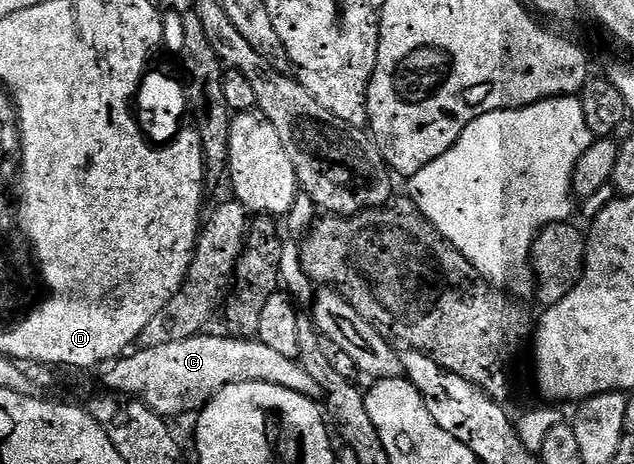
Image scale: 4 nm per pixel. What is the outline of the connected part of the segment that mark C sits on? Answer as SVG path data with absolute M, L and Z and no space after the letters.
M204 331L198 337L181 339L177 343L161 343L161 347L136 348L128 352L106 366L107 374L103 377L106 388L124 398L135 398L166 419L202 410L218 389L238 381L273 383L312 399L320 396L313 375L309 375L296 358L280 355L257 339L218 337L211 332Z

